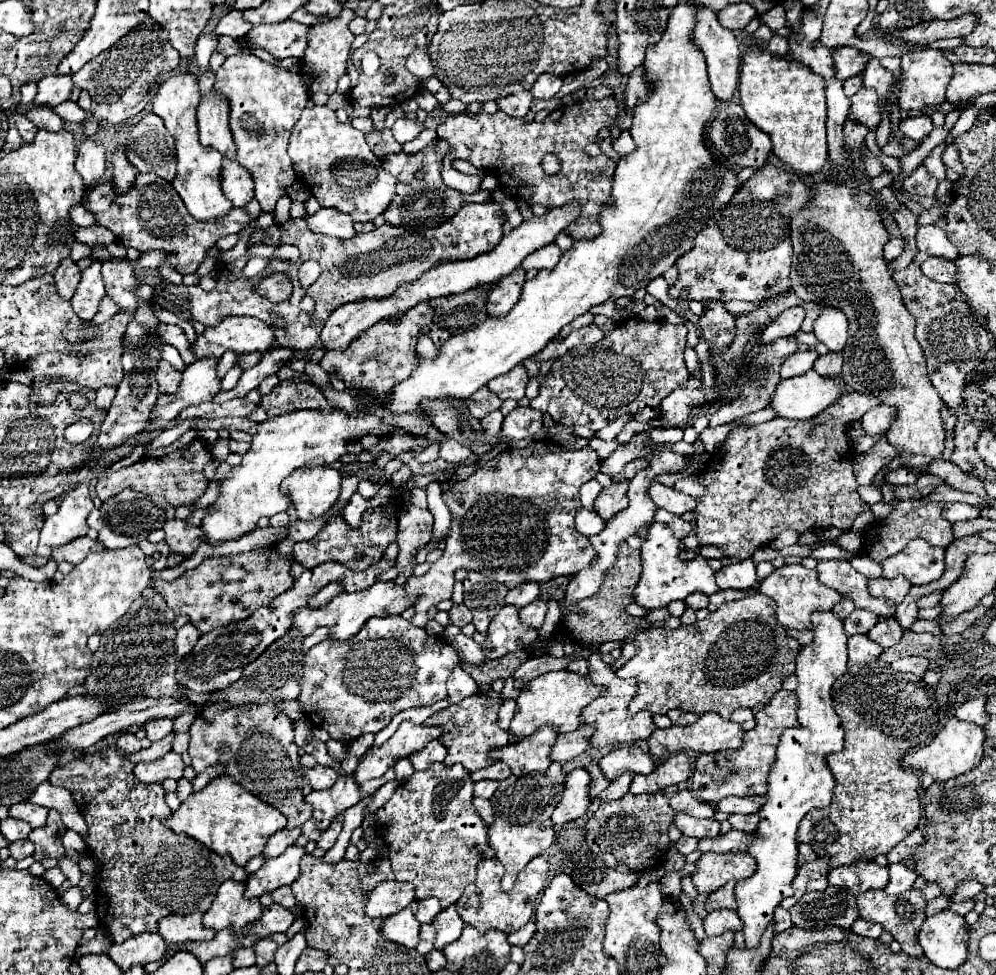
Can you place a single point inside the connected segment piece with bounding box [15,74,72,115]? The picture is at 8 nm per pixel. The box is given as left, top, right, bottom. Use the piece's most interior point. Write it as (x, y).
(53, 90)

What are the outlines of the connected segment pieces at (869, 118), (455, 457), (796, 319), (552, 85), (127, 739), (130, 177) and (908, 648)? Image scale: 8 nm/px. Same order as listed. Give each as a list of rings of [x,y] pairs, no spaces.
[[[870,88],[858,90],[852,98],[850,118],[858,120],[860,124],[866,124],[868,128],[876,128],[880,124],[880,108],[878,108],[878,94]]]
[[[446,438],[444,442],[440,442],[440,458],[446,460],[446,462],[450,462],[450,464],[454,464],[454,466],[460,464],[462,460],[466,460],[470,454],[472,454],[470,448],[466,448],[466,446],[450,440],[450,438]]]
[[[794,306],[790,310],[784,310],[778,320],[774,324],[770,324],[762,334],[760,334],[760,342],[762,344],[770,344],[778,338],[790,338],[794,336],[804,320],[804,308],[802,306]]]
[[[542,74],[536,82],[534,82],[534,86],[532,86],[532,96],[534,98],[540,98],[540,100],[550,100],[550,98],[554,98],[558,92],[560,92],[560,88],[562,88],[562,78],[560,76],[554,76],[554,74]]]
[[[120,732],[120,734],[116,734],[116,746],[120,748],[120,750],[124,750],[124,752],[138,752],[142,746],[140,746],[140,740],[134,736],[134,734],[130,734],[130,732]]]
[[[116,148],[114,150],[114,158],[112,158],[112,180],[114,180],[114,194],[128,194],[130,186],[134,184],[138,170],[130,164],[130,160],[126,158],[124,148]]]
[[[912,630],[904,632],[902,640],[898,644],[894,644],[892,648],[886,648],[880,656],[878,662],[894,662],[902,656],[910,656],[910,654],[918,654],[924,658],[938,658],[942,652],[938,638],[934,638],[932,634],[916,634]]]

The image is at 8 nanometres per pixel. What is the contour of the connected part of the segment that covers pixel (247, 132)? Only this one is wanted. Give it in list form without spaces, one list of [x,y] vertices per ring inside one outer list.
[[[236,54],[224,60],[216,72],[214,90],[230,104],[230,130],[238,148],[238,162],[252,174],[256,200],[264,212],[272,212],[276,202],[288,196],[286,188],[296,182],[288,156],[288,138],[308,102],[308,90],[300,74],[264,62],[254,54]]]

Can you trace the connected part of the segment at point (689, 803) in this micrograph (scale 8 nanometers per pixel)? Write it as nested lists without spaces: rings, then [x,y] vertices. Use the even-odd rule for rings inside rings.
[[[680,790],[670,798],[670,806],[676,812],[686,812],[690,816],[696,818],[712,818],[714,814],[714,806],[700,802],[698,798],[694,798],[694,794],[690,790]]]

